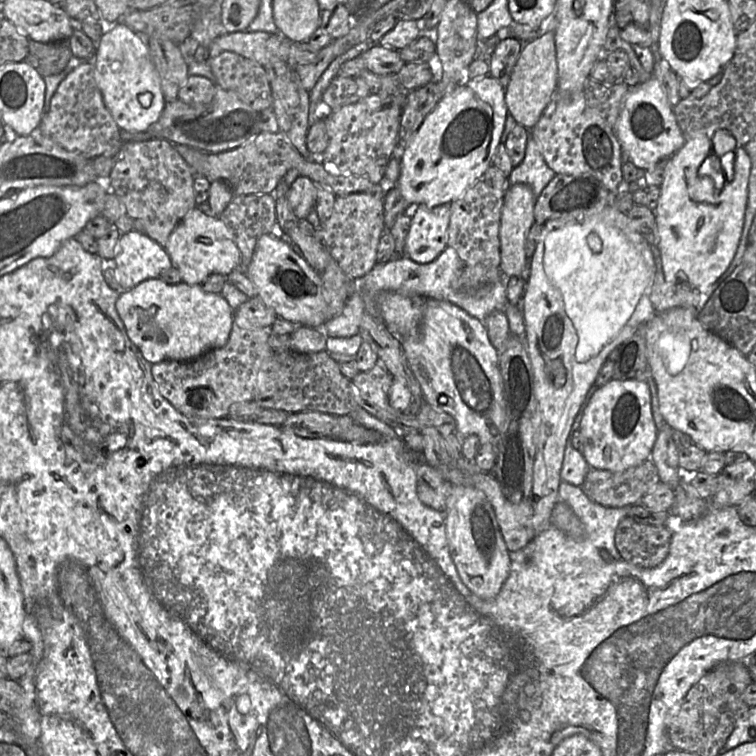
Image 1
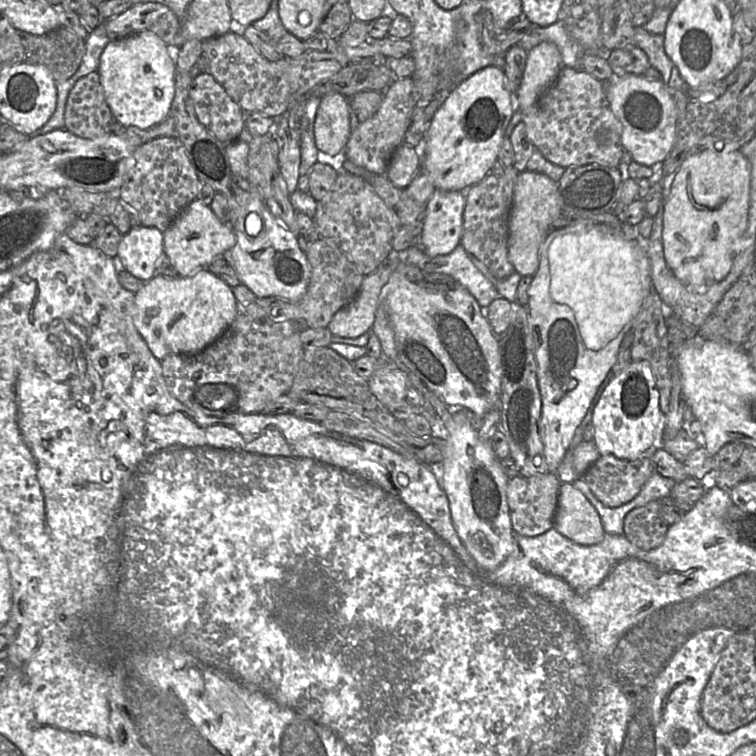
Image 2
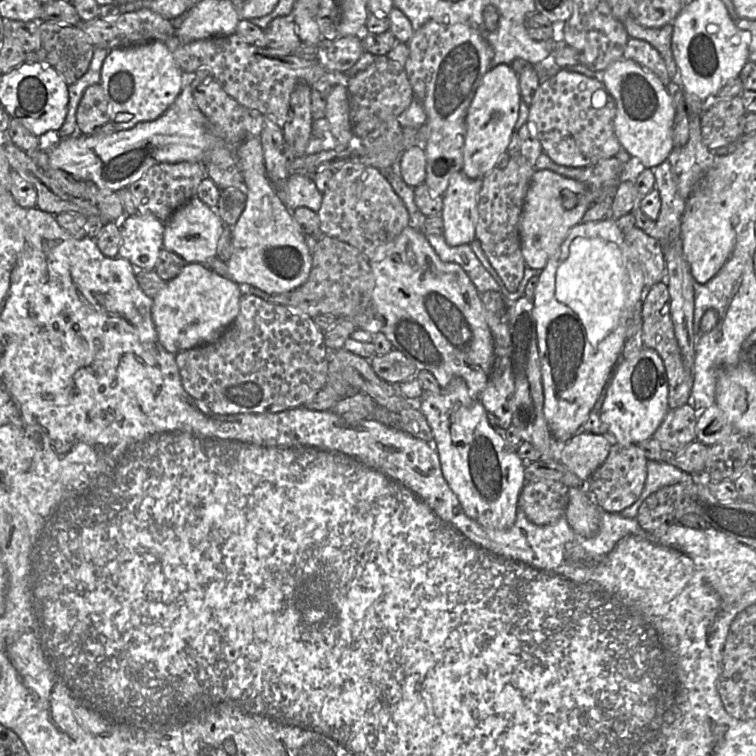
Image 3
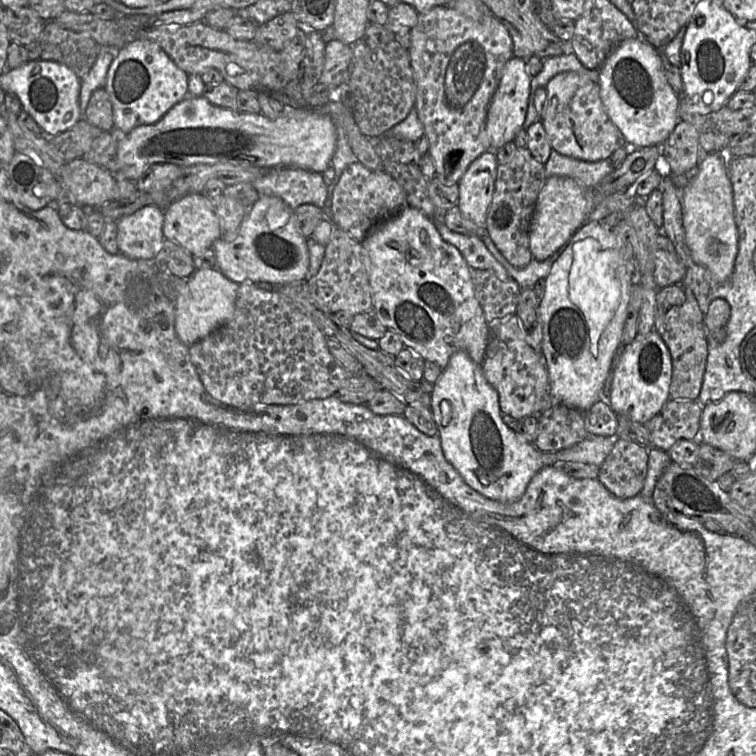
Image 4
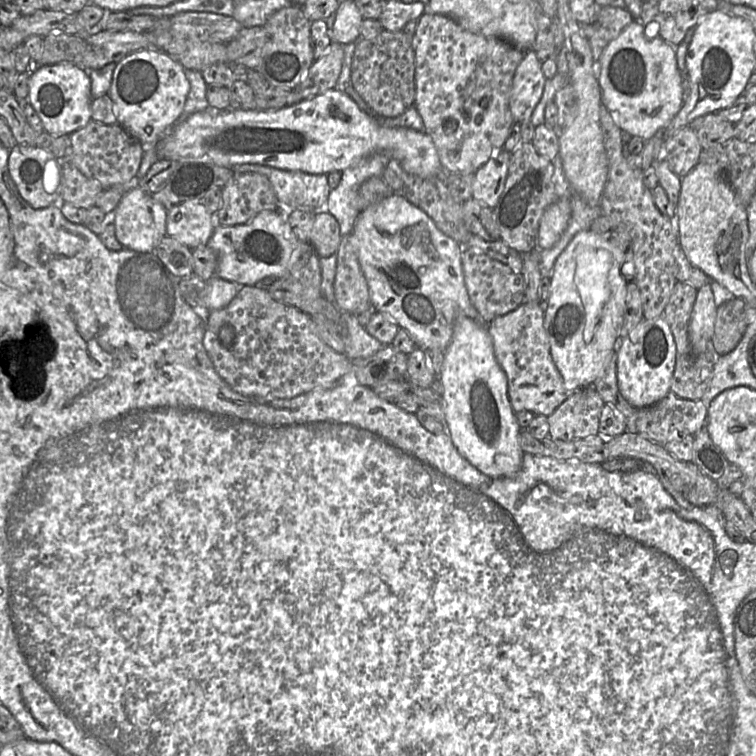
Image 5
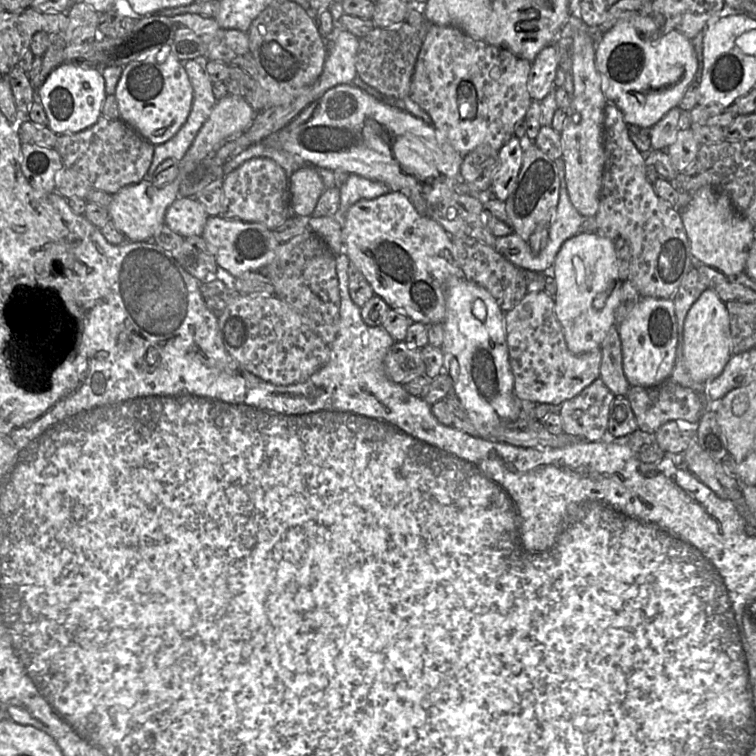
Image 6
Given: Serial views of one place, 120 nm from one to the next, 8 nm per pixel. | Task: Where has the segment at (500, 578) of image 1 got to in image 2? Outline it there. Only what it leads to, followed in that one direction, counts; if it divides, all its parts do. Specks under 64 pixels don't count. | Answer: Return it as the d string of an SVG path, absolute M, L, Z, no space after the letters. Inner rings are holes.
M459 411L450 420L443 462L440 466L431 467L447 495L452 522L472 560L472 566L486 572L497 569L512 553L514 531L507 501L510 478L502 469L490 440L481 439L470 421Z

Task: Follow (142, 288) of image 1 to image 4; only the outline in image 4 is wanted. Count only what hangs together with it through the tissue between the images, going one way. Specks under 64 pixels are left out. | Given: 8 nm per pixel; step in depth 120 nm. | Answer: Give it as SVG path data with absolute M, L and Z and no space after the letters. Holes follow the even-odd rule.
M218 268L196 269L175 303L175 331L187 346L203 339L229 321L236 307L239 284L227 278Z

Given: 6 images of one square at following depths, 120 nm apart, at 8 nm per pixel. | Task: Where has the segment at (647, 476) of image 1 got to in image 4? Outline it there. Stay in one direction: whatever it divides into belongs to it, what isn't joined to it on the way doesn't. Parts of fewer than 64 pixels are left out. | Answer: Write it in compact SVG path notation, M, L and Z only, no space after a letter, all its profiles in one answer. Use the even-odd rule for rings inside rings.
M619 439L600 466L597 479L617 498L637 496L644 486L648 453L635 442Z

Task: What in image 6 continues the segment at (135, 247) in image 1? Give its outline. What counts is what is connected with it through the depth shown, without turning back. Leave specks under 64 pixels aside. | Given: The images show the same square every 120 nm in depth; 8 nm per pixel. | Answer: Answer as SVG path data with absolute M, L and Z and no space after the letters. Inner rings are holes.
M144 179L136 184L124 186L113 194L112 201L107 207L109 218L127 240L132 242L148 241L165 223L166 210L177 197L176 179L165 186L155 186L151 180Z

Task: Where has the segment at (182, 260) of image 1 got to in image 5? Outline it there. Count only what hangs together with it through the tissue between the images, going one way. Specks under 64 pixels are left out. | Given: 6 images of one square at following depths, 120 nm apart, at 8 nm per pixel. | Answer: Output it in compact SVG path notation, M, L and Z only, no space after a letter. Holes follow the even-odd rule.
M185 201L168 210L166 235L190 249L207 245L215 219L200 201Z

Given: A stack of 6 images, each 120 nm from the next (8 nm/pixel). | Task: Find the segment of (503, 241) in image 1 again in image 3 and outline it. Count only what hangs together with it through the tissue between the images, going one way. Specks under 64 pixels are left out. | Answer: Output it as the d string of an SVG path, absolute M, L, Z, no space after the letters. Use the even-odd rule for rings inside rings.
M536 170L532 176L519 221L521 252L526 266L536 270L544 269L548 260L559 251L568 232L583 221L587 210L597 201L603 201L600 197L600 189L589 189L576 179L566 178L550 170Z

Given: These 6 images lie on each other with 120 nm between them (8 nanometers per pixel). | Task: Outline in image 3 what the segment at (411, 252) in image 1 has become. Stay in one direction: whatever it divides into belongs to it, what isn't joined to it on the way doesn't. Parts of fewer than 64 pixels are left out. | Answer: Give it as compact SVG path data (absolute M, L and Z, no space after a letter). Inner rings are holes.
M462 171L452 175L443 194L442 235L449 246L469 244L475 239L477 201L482 178L470 179Z

